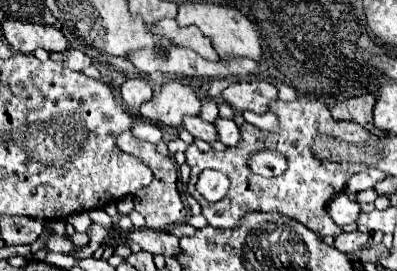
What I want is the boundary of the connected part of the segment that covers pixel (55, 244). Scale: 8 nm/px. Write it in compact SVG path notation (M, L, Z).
M52 236L52 240L46 244L46 248L50 252L62 252L62 254L68 254L74 250L74 246L70 242L64 242L64 236Z

